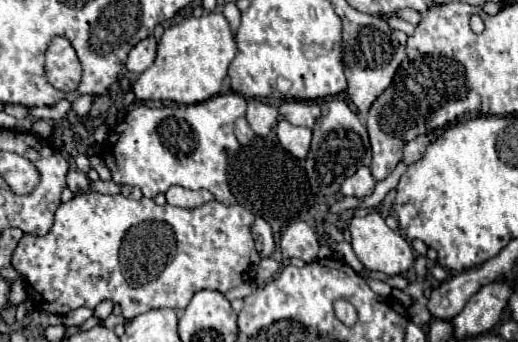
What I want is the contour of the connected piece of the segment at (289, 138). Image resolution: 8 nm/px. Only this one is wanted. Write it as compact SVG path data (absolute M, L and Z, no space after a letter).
M280 120L276 126L276 134L280 144L296 158L304 160L304 156L308 156L308 148L310 148L310 140L312 140L312 130L310 128L300 128L300 126L292 126L286 120Z

